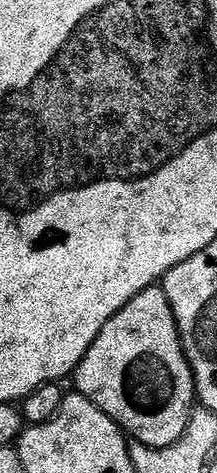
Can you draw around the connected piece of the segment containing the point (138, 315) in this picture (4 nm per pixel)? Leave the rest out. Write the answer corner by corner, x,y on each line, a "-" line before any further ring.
148,286
135,292
122,307
102,321
94,336
73,368
75,384
79,387
76,388
78,395
98,406
110,420
125,430
128,437
152,446
170,441
173,436
170,424
182,414
183,407
193,400
195,382
183,346
179,343
175,315
162,287

